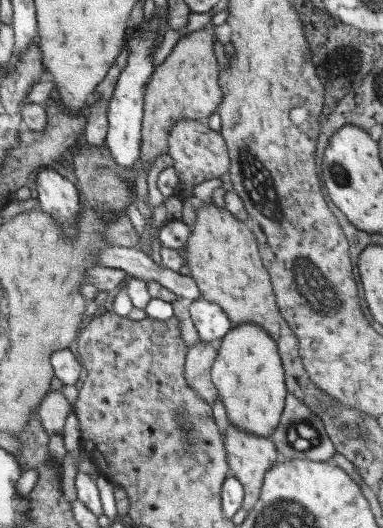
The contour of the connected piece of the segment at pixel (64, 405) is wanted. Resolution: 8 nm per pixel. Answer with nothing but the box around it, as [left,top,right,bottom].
[39,390,74,436]

